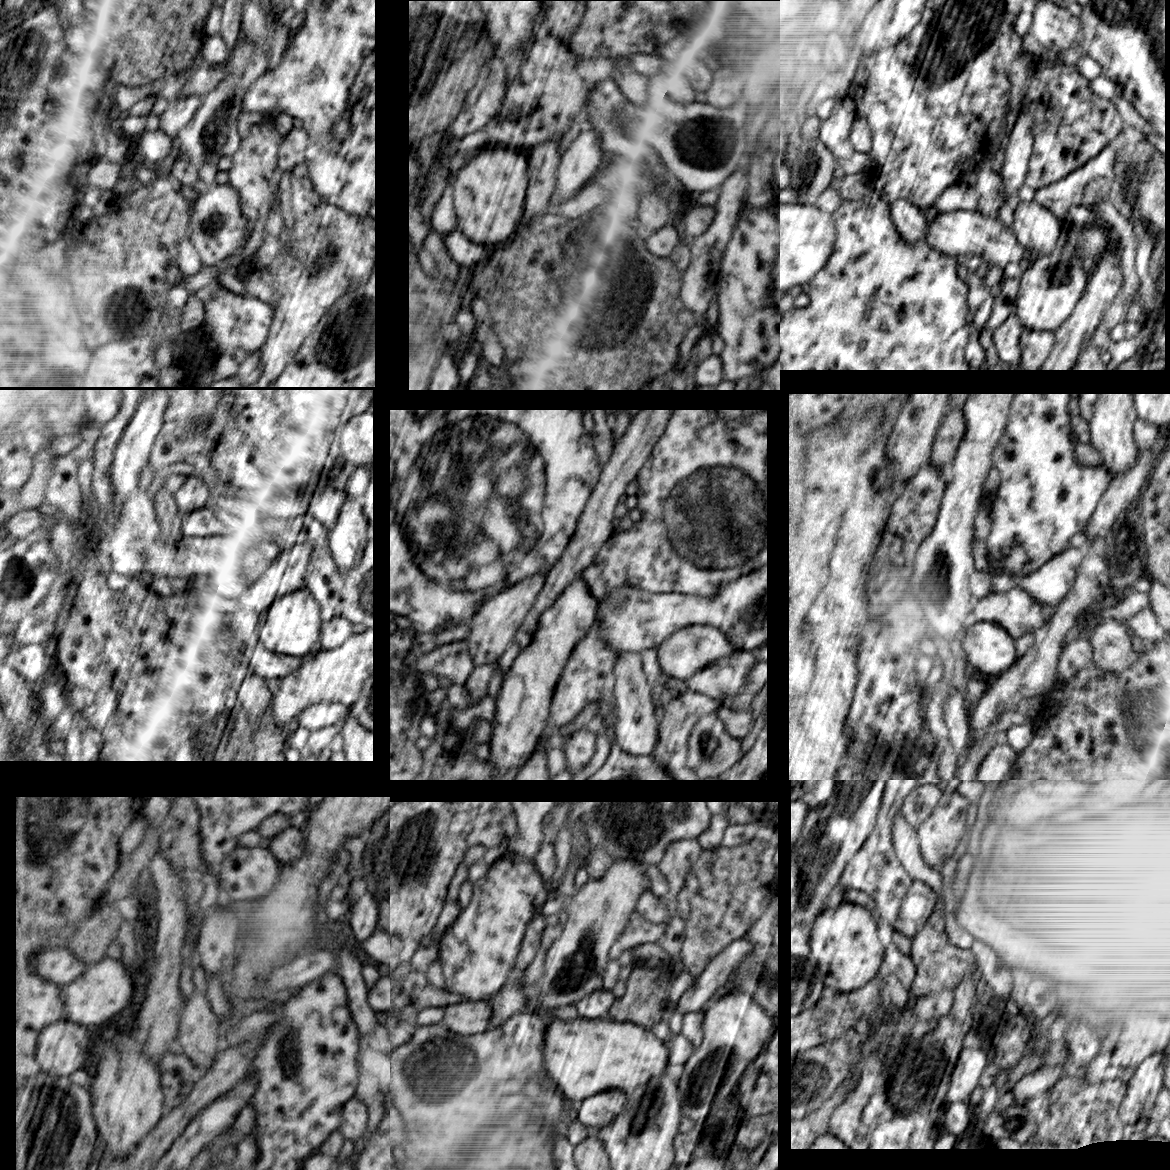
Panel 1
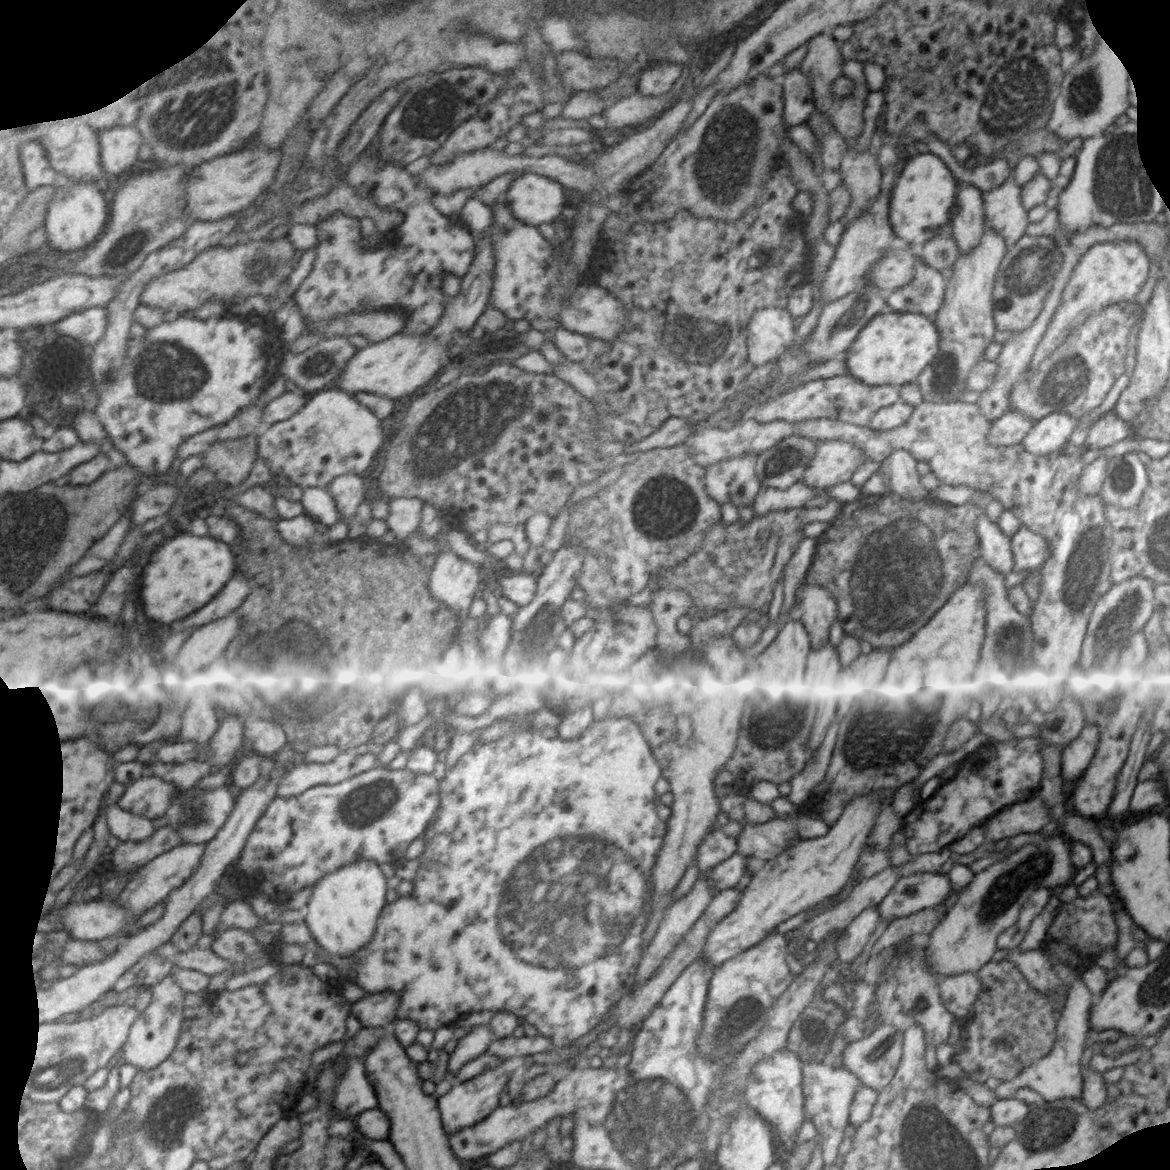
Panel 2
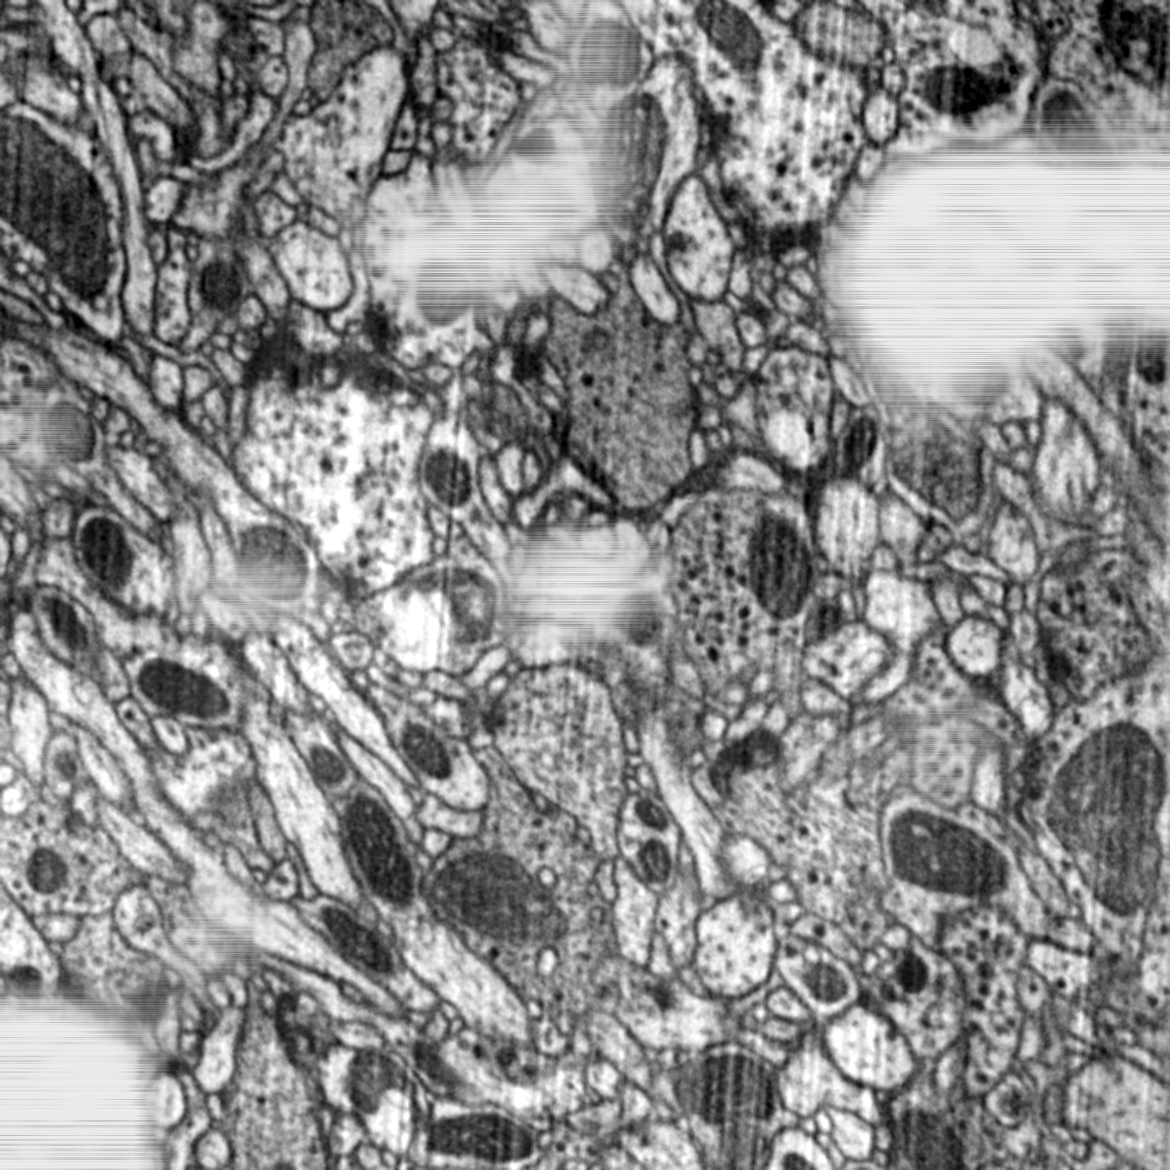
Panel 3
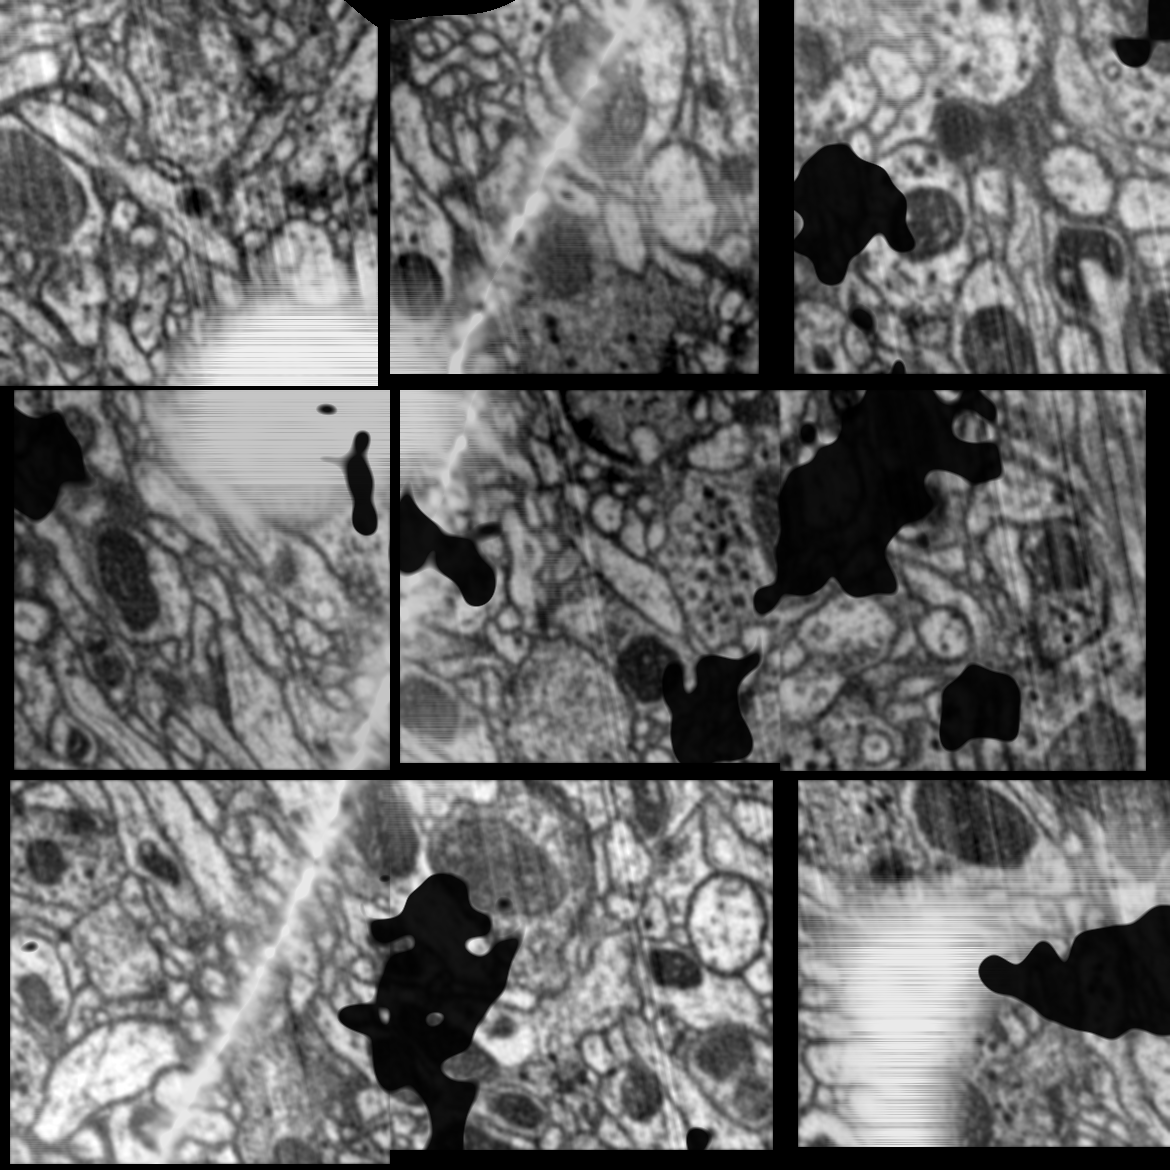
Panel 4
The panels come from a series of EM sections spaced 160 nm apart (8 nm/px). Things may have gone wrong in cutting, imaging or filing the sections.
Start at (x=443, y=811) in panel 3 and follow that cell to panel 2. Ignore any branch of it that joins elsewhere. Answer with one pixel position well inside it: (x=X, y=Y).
(x=815, y=608)

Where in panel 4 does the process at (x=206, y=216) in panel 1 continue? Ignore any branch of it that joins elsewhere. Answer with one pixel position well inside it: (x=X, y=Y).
(x=535, y=600)

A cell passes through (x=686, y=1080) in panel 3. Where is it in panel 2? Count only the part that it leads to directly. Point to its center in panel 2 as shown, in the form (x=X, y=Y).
(x=1025, y=275)

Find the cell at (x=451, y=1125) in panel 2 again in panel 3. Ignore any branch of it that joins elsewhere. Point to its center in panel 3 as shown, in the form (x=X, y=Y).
(x=166, y=380)

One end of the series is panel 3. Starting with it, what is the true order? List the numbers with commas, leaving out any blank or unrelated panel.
3, 4, 2, 1

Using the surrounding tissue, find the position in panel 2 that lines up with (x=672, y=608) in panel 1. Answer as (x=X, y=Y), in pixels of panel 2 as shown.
(x=727, y=1063)

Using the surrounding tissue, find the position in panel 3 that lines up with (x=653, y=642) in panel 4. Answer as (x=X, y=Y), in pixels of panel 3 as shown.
(x=639, y=668)

